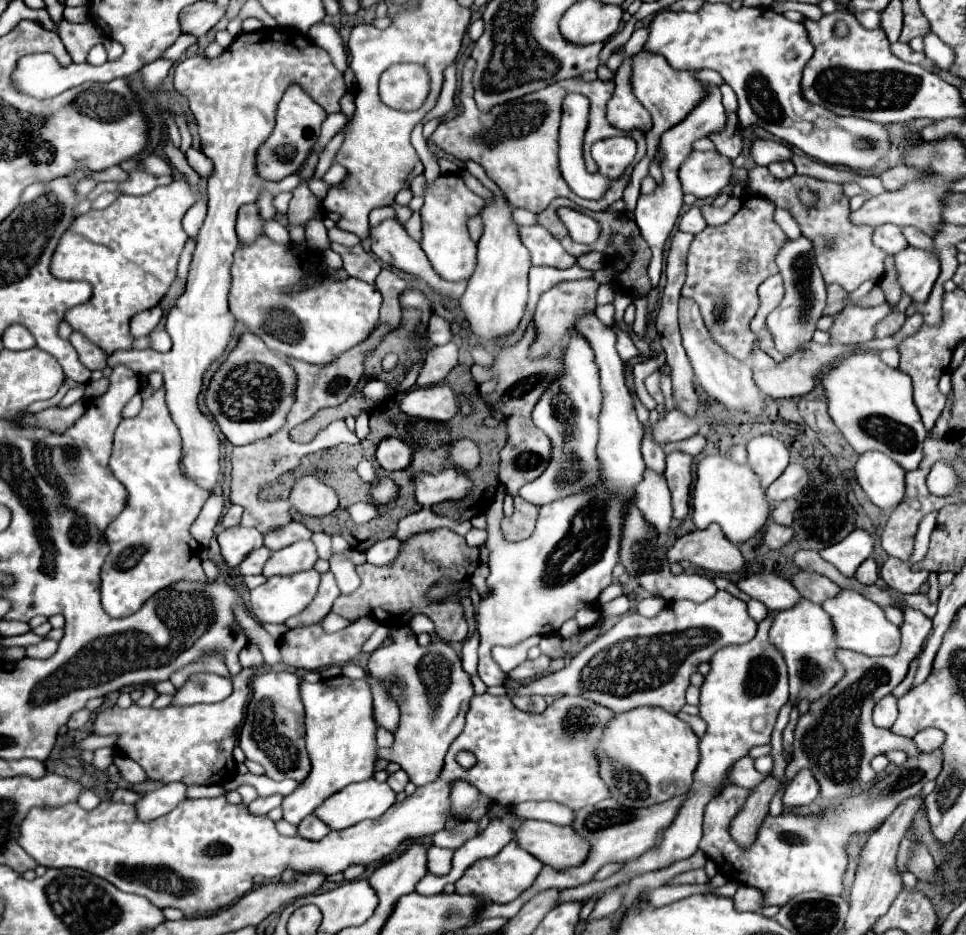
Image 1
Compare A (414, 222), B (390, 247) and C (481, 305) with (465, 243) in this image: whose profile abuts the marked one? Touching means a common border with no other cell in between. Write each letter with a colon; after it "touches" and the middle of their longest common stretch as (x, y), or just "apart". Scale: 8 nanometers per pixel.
A: touches (421, 226)
B: touches (434, 269)
C: touches (476, 261)

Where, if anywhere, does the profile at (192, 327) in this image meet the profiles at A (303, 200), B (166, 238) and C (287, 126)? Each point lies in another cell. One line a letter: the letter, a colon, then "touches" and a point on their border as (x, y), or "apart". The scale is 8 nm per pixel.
A: touches (296, 186)
B: touches (120, 350)
C: touches (273, 127)

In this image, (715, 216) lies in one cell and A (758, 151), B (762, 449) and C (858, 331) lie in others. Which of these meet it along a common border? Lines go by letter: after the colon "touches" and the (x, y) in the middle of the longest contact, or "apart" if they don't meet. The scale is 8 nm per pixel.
A: apart
B: apart
C: apart

